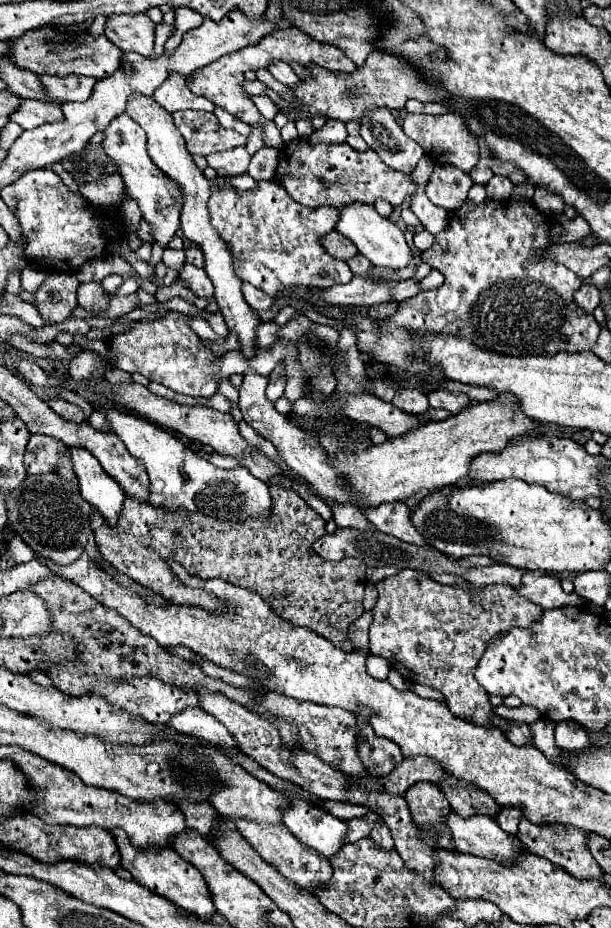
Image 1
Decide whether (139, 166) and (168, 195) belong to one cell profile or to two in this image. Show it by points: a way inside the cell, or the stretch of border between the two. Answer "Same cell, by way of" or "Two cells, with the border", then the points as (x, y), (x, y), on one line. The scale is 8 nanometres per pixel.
Same cell, by way of (155, 182)

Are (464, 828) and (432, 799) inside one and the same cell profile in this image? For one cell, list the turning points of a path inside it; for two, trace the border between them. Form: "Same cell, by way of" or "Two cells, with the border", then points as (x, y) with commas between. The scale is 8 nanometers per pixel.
Two cells, with the border (451, 811), (447, 818), (447, 826), (449, 827), (451, 833), (451, 840), (453, 840), (454, 847), (457, 850)

